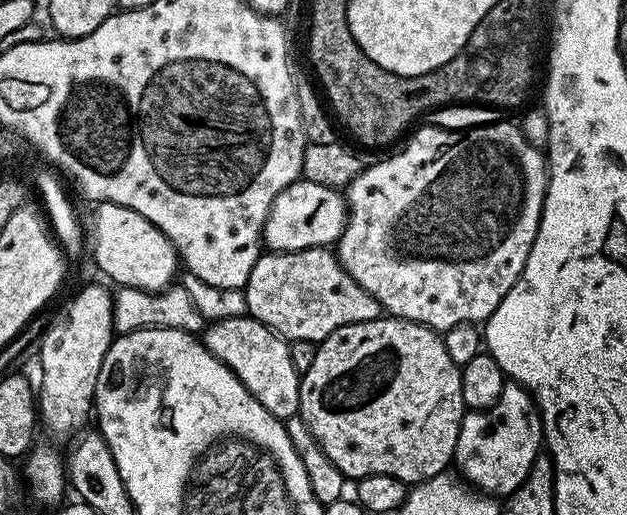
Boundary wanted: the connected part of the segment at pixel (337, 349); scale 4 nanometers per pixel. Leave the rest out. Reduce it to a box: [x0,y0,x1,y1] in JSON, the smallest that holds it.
[298,316,466,484]

